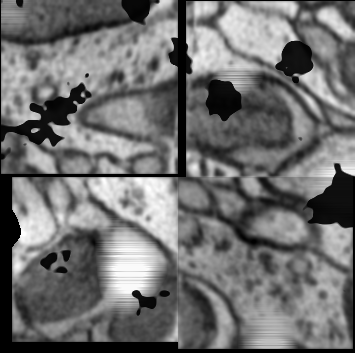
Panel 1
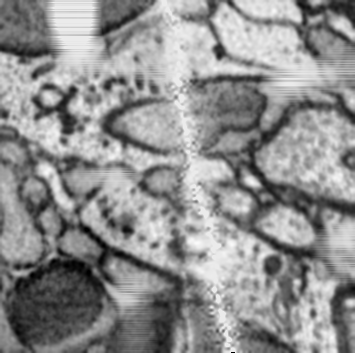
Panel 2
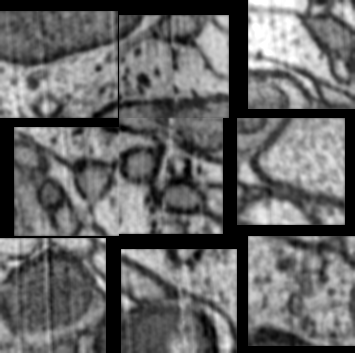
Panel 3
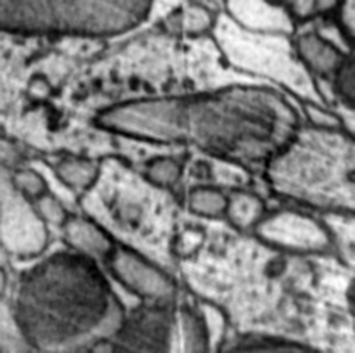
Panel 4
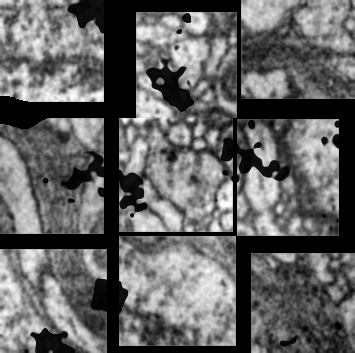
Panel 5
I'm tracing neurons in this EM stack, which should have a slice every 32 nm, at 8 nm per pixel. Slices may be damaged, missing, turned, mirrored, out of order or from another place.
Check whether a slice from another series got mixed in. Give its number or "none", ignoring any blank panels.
5

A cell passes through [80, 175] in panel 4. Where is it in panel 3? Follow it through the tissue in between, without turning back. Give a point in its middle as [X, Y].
[92, 180]

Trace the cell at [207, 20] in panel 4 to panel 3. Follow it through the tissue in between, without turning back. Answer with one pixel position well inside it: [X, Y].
[183, 25]

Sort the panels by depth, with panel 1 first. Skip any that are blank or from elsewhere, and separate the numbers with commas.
1, 3, 2, 4

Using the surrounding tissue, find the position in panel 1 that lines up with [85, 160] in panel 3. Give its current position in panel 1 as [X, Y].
[66, 150]

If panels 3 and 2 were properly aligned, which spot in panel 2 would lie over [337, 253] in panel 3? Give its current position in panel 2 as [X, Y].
[316, 258]

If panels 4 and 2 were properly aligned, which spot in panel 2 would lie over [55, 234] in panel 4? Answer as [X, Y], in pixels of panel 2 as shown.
[52, 245]

